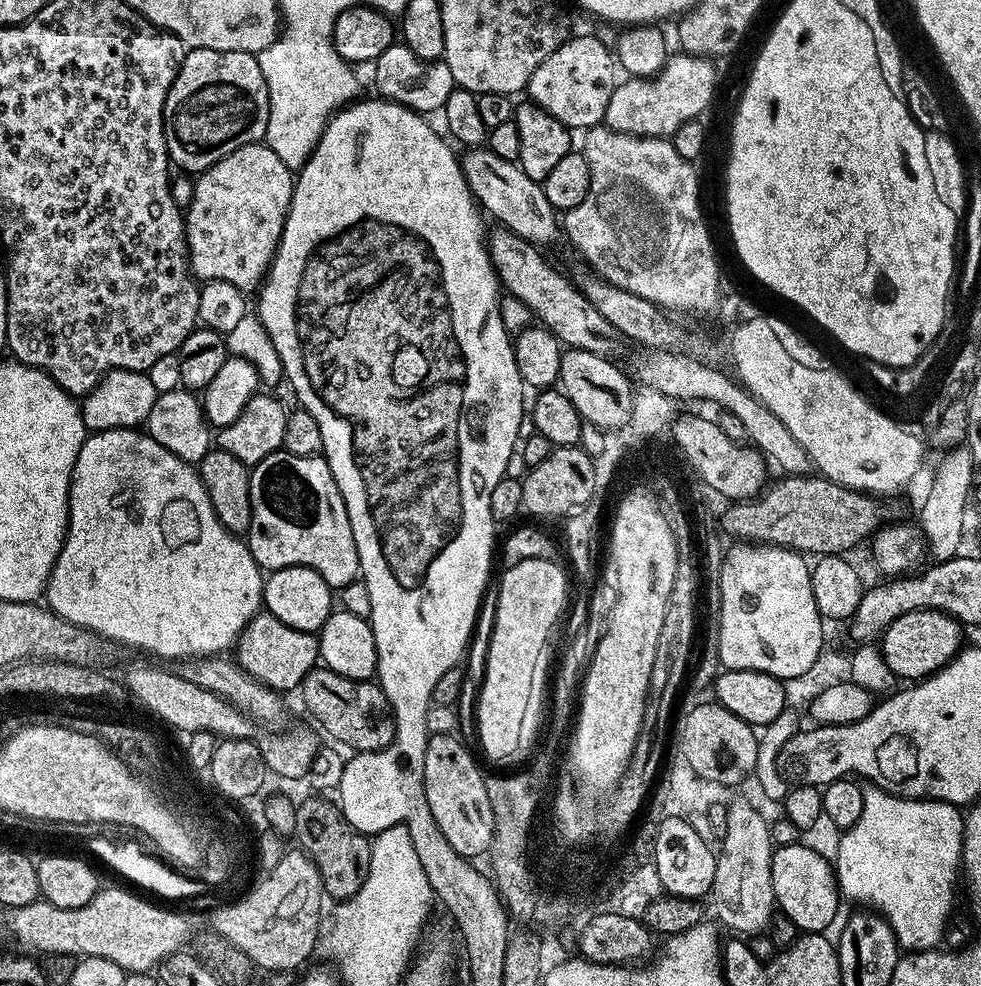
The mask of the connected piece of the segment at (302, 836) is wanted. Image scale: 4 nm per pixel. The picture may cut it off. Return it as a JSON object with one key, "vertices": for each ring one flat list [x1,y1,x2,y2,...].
{"vertices":[[308,796,296,807,295,841,319,868,325,893,334,900,343,902,357,893,369,872,372,857,371,839,356,831,343,816,339,805,322,796]]}

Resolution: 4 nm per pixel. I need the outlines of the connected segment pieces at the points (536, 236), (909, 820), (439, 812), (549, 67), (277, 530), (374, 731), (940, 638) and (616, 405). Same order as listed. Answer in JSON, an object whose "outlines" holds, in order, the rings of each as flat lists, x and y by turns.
{"outlines":[[[481,146,463,153,460,169,464,171,466,182,470,186,481,209,489,217,496,219,497,225,509,228,515,236,520,236,528,243,545,246,558,236,558,213,546,202,544,185,541,181,530,178,520,169,519,163,511,164,498,154,489,152,487,147]],[[868,790,864,793,864,809,862,818,858,818,855,828,847,829,843,833,840,845,836,848,836,860,834,856,834,871,836,873,837,885,845,897,857,900,857,905,867,906,875,910,888,921,894,930,896,943,904,950,932,950,944,936,944,927,948,924,948,915,952,912,952,883,962,868,962,857,964,855,964,816,961,809,955,804,947,804,941,800,906,800,903,796,891,796,888,792,879,790]],[[432,734,428,737,426,746,424,788,426,801,430,806,430,813,438,827,446,836,446,841,458,852,467,858,475,858,489,851,494,838,494,810,490,810,490,798,486,794,485,773,480,772,474,757,468,753,468,748,452,734]],[[578,36,564,41,531,75,526,89,529,99,558,118,570,130,597,127,604,119,614,87,618,64,613,51,594,36]],[[283,450,251,465,252,525,246,533,250,554,264,570,306,566,318,570,333,590,360,576,360,559,350,530,350,518,323,455,302,458]],[[323,666,308,672,300,687,307,710,320,722,324,732,349,744,357,753,386,747,396,735,395,716,379,683,344,678]],[[907,612,889,626,882,634,882,651,886,666,890,666,893,677,904,679,904,682,915,682,923,680,925,676,930,676,940,668,946,667,948,663,961,651,960,644,961,625,945,612]],[[568,348,562,352,559,387,562,393,572,402,574,408,585,423,590,423,614,432,624,429,630,422,633,408,634,388,631,388,627,376,614,364,609,357,584,351,581,348]]]}

